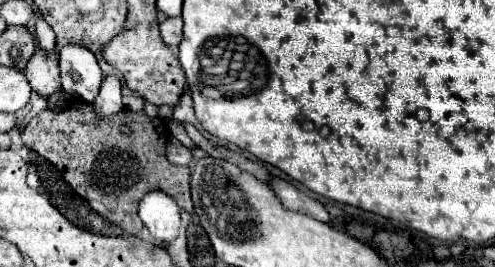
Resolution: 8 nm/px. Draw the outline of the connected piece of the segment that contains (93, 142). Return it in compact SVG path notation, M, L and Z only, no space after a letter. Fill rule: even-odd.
M73 98L71 102L77 104L71 104L61 112L49 112L49 110L39 112L21 132L25 146L47 158L69 182L67 184L65 180L61 180L61 174L41 176L41 188L45 196L55 204L55 208L61 214L65 214L75 226L83 230L107 234L107 236L119 236L123 234L123 230L127 234L141 232L143 222L137 214L137 206L149 190L155 188L167 190L177 200L177 204L183 206L183 210L189 212L193 210L191 190L189 190L191 170L189 166L177 166L167 160L165 144L169 132L161 118L149 118L145 112L121 110L111 120L103 120L103 118L95 118L95 112L87 104L81 104L83 100ZM123 124L131 128L131 134L121 134ZM83 128L87 128L87 134ZM91 208L103 218L97 216Z

